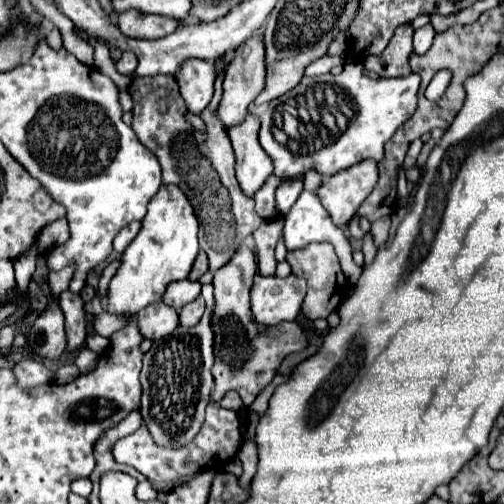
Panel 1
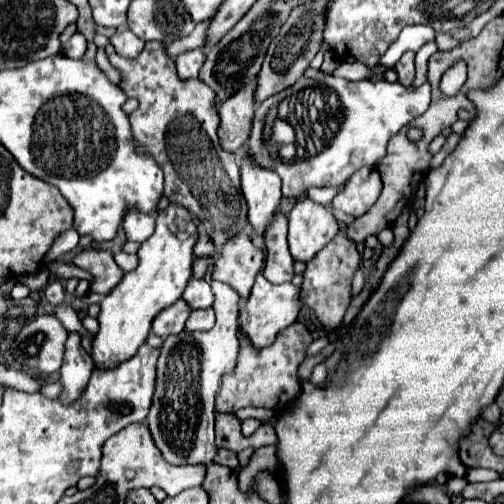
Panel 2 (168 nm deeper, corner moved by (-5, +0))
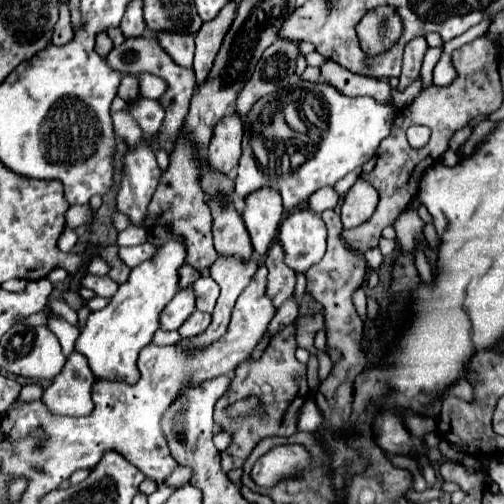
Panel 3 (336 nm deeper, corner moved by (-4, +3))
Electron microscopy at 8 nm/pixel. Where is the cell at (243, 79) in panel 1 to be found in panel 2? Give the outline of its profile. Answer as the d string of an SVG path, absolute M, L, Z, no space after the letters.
M255 83L247 85L245 89L237 91L235 97L229 97L229 101L223 101L219 107L219 139L221 147L225 151L239 151L251 133L251 121L255 113Z

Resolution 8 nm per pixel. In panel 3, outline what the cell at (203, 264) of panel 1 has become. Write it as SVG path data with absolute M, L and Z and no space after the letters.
M182 264L182 268L178 270L178 274L180 274L180 282L178 282L178 286L180 288L186 288L186 286L190 286L200 274L198 274L198 270L196 268L192 268L192 266L188 266L188 264Z

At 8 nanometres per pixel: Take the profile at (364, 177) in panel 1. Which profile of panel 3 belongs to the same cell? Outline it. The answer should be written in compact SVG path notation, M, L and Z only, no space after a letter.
M358 178L358 182L344 196L340 208L344 228L354 228L364 224L370 218L370 214L376 210L376 206L378 206L376 190L366 180Z

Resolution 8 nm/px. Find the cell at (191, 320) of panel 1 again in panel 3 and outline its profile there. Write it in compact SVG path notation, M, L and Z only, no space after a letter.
M196 310L196 312L194 312L194 314L192 314L192 316L178 328L182 340L190 340L190 338L200 336L200 334L210 326L210 320L212 320L210 314Z

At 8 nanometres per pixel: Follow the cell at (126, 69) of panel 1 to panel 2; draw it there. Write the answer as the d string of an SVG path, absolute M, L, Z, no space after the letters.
M127 27L117 29L117 33L111 37L111 43L121 57L137 57L137 53L141 53L141 49L145 45L145 41L139 39L137 35L133 35Z

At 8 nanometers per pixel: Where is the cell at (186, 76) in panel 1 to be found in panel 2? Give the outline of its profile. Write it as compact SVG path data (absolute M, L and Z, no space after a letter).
M193 49L187 53L181 53L175 59L175 67L177 67L177 75L181 75L183 79L197 79L201 65L205 63L205 51L203 49Z

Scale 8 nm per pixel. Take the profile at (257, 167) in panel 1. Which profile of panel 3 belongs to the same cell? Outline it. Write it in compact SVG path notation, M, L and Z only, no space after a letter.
M272 188L258 190L256 194L246 198L244 222L252 238L256 256L264 256L268 252L272 240L276 238L282 214L284 214L282 198Z

